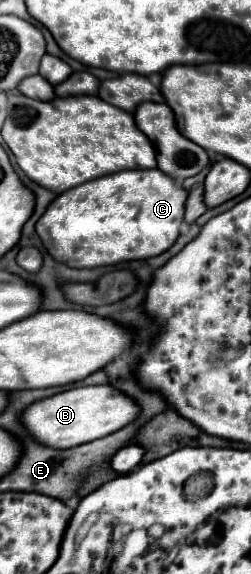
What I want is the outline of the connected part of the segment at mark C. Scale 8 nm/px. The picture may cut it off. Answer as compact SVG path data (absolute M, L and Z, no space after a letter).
M123 170L79 184L57 196L37 222L47 252L69 268L99 268L147 260L167 252L185 214L187 192L161 170Z

